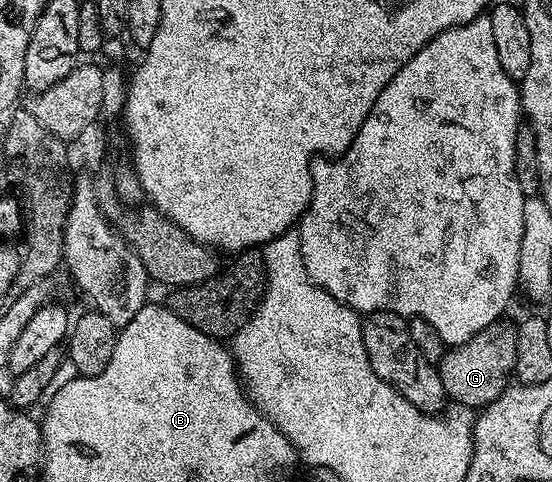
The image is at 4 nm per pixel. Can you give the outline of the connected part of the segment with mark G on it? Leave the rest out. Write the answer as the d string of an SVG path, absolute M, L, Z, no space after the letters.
M501 320L482 328L469 342L445 349L438 363L445 395L455 405L483 408L490 405L508 389L516 372L518 336L516 326Z

